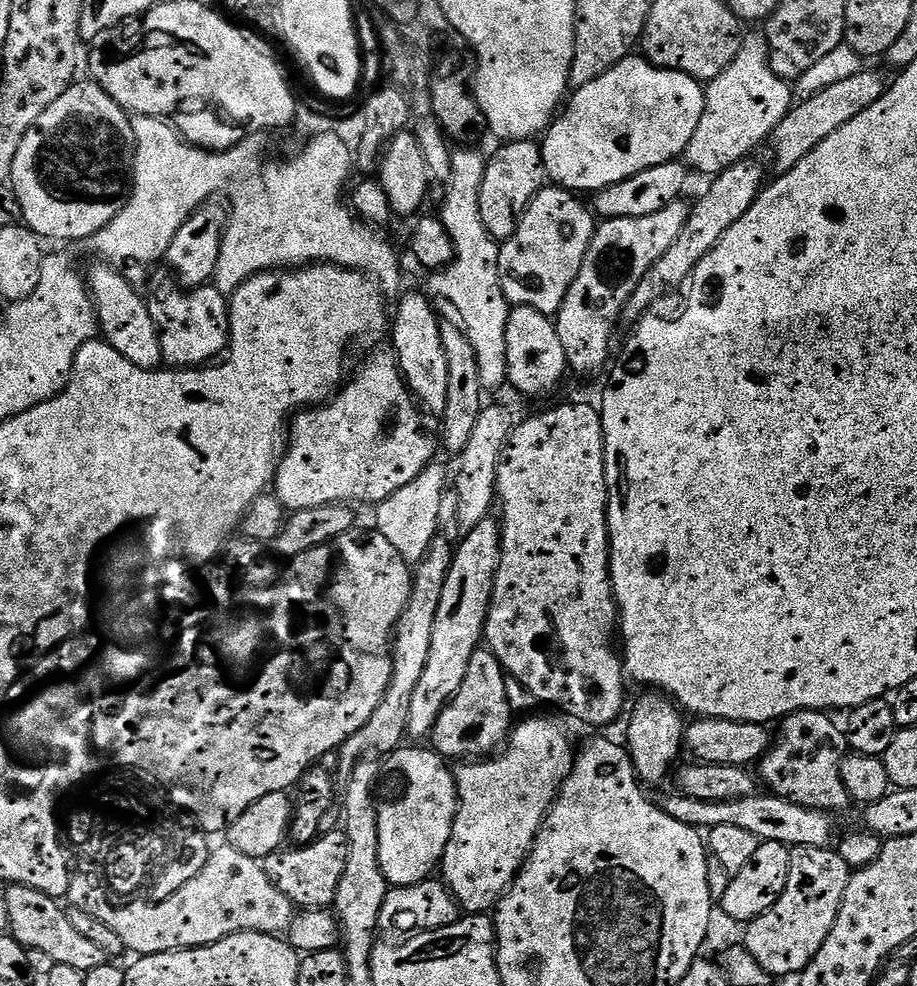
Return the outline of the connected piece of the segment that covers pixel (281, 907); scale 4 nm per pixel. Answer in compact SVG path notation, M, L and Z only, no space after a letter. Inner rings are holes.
M221 843L221 848L213 847L208 854L206 866L182 886L182 890L174 890L170 898L157 900L155 902L143 898L132 900L129 904L119 904L94 877L88 872L72 872L70 886L66 897L67 903L72 908L82 910L90 914L93 918L98 918L98 922L106 922L118 938L122 938L125 949L137 957L158 954L159 952L177 952L183 948L201 948L207 944L218 942L227 936L233 936L236 932L271 932L273 934L284 934L291 929L294 915L294 905L274 882L266 874L261 861L250 858L240 851L234 850L227 843Z

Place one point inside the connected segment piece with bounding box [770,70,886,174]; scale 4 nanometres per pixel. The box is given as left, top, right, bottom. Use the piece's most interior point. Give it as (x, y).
(810, 121)

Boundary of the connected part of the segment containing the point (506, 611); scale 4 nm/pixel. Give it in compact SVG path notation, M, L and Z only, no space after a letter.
M560 404L557 408L548 408L545 412L540 412L537 416L532 416L529 420L522 419L515 425L505 442L504 449L501 452L501 458L497 468L497 486L496 500L498 501L498 513L500 519L500 565L494 578L494 590L492 591L492 601L488 607L488 620L484 623L484 640L486 641L487 651L492 652L498 658L498 662L504 667L505 673L518 679L519 682L532 694L541 704L557 704L568 716L573 716L576 720L616 720L620 716L620 711L624 708L624 680L626 673L624 670L624 661L621 653L612 645L612 636L618 632L618 609L616 607L616 598L612 593L612 575L608 569L608 551L610 542L608 541L608 487L606 486L606 462L604 461L604 431L602 430L602 418L600 417L599 407L593 404Z

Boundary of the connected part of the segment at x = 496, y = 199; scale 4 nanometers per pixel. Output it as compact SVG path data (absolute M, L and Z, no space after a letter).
M535 139L513 140L499 145L496 153L487 157L485 166L485 177L482 178L481 197L478 198L479 209L482 214L482 226L498 242L503 242L514 234L514 230L520 221L520 215L527 210L530 202L537 196L541 188L546 184L546 173L544 171L544 159L540 153L541 145Z

